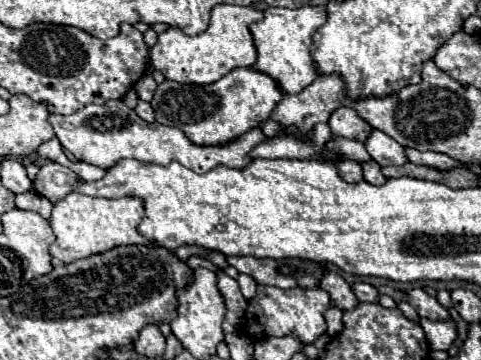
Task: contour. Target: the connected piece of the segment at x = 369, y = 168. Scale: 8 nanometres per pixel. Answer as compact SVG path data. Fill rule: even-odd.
M369 160L369 162L363 162L361 164L363 168L363 176L369 184L375 184L375 186L381 186L387 178L381 174L381 166L375 162L375 160Z

